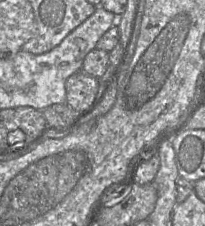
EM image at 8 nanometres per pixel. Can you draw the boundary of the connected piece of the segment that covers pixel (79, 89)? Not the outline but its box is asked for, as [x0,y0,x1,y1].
[66,70,98,113]

